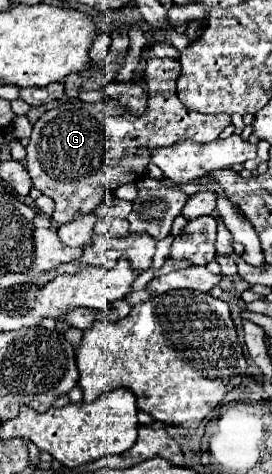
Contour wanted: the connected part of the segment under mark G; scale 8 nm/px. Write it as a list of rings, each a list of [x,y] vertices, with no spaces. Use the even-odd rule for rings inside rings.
[[[151,58],[147,60],[147,68],[145,68],[145,84],[147,84],[147,94],[149,94],[149,106],[147,106],[147,114],[145,116],[131,116],[125,114],[123,108],[119,106],[117,100],[107,100],[107,102],[97,102],[97,104],[87,104],[87,102],[67,102],[61,104],[53,110],[47,110],[33,126],[29,144],[27,144],[27,172],[33,180],[33,186],[39,188],[45,196],[55,200],[55,212],[53,212],[53,220],[59,224],[71,222],[75,218],[75,214],[89,214],[93,212],[105,198],[111,198],[113,192],[121,186],[129,182],[129,174],[133,178],[139,178],[149,160],[149,150],[153,148],[163,148],[163,146],[171,146],[179,140],[195,140],[195,142],[211,142],[215,138],[219,138],[219,134],[231,124],[231,116],[229,114],[213,114],[213,116],[203,116],[203,114],[195,114],[191,110],[187,110],[179,98],[177,98],[177,90],[175,90],[175,82],[179,76],[179,60],[175,58]]]

